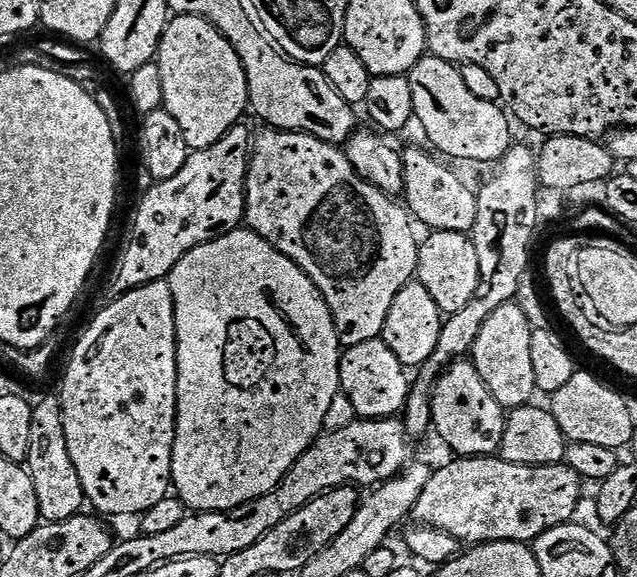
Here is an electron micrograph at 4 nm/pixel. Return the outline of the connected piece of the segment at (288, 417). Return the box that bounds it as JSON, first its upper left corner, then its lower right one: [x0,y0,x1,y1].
[167,227,342,513]

